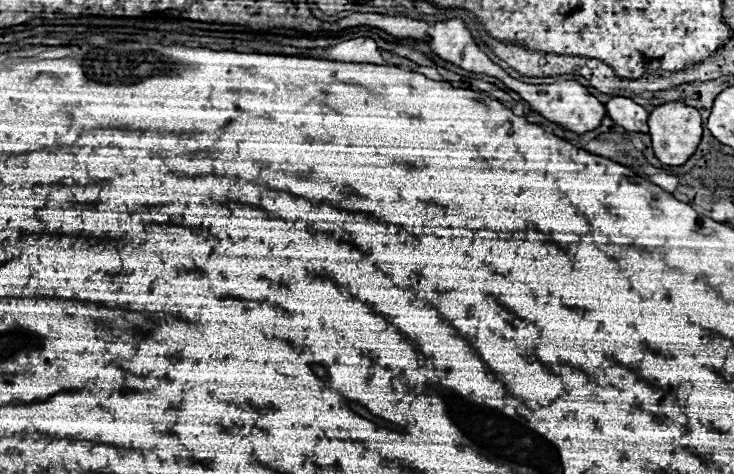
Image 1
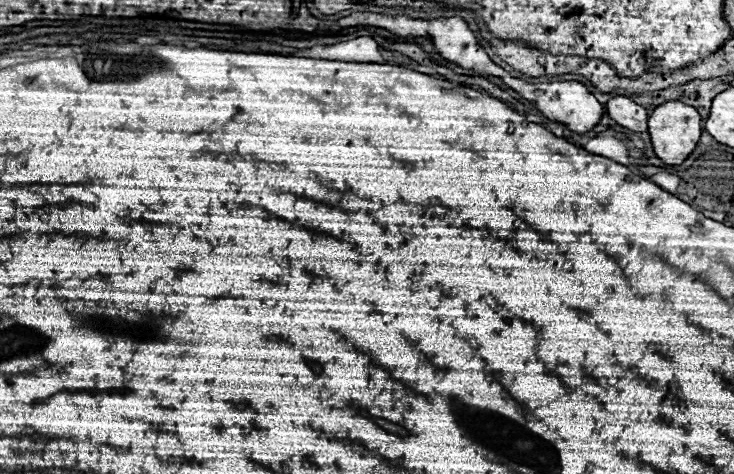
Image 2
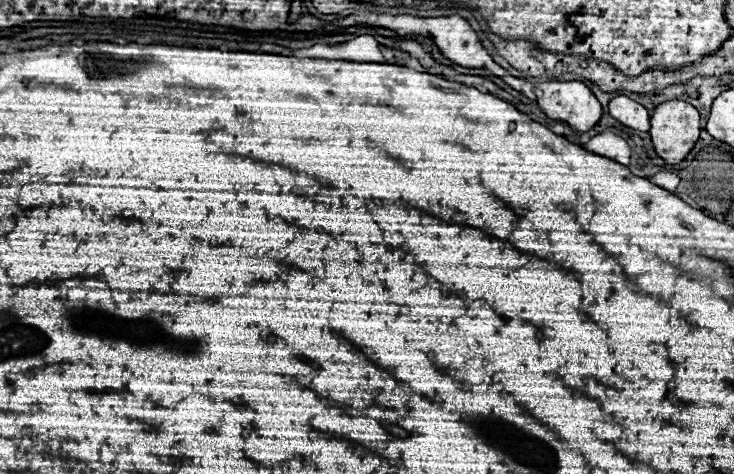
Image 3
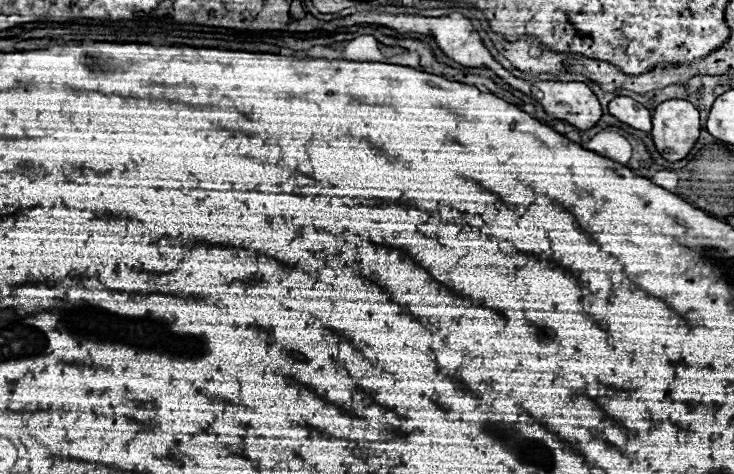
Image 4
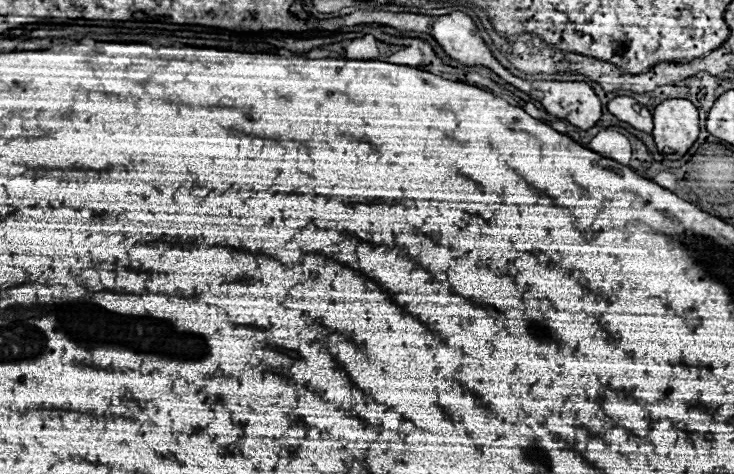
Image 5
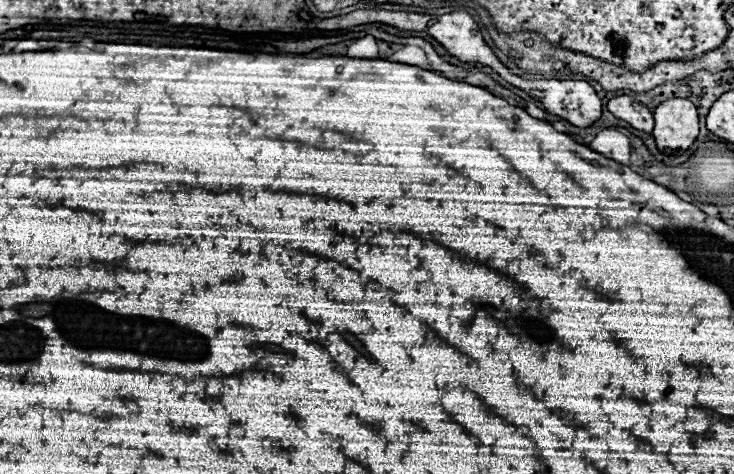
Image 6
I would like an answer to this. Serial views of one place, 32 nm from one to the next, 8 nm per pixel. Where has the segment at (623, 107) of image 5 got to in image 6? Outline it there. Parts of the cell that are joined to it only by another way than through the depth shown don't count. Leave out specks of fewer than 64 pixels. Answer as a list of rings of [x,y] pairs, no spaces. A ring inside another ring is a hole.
[[[616,96],[616,98],[612,98],[608,102],[608,110],[616,118],[626,120],[636,130],[642,130],[642,132],[650,134],[652,128],[654,128],[654,114],[652,114],[652,110],[646,104],[636,102],[632,96]]]

